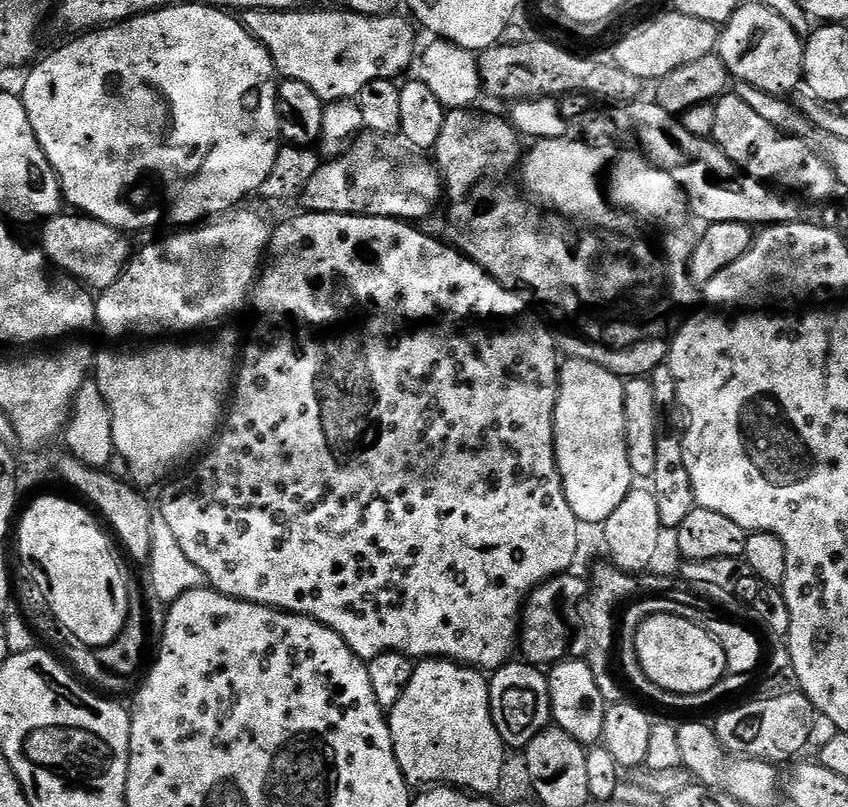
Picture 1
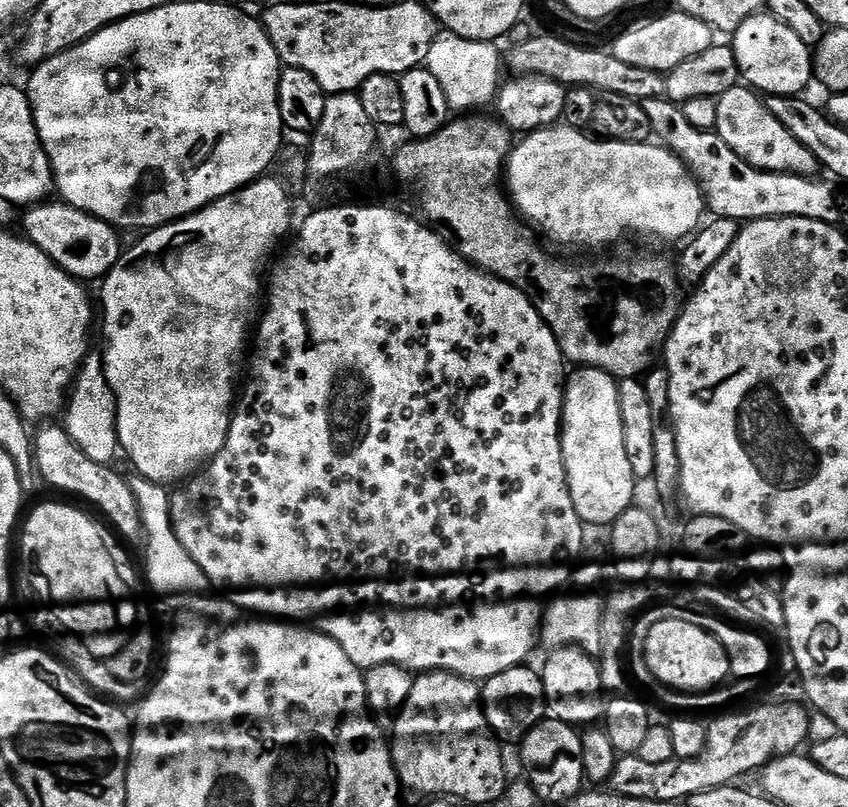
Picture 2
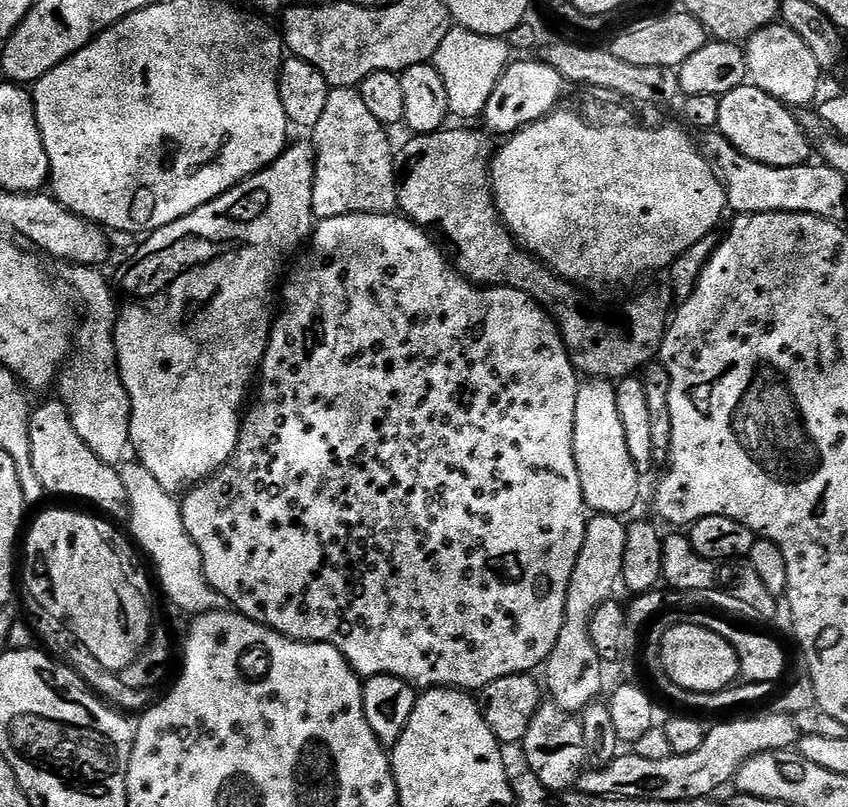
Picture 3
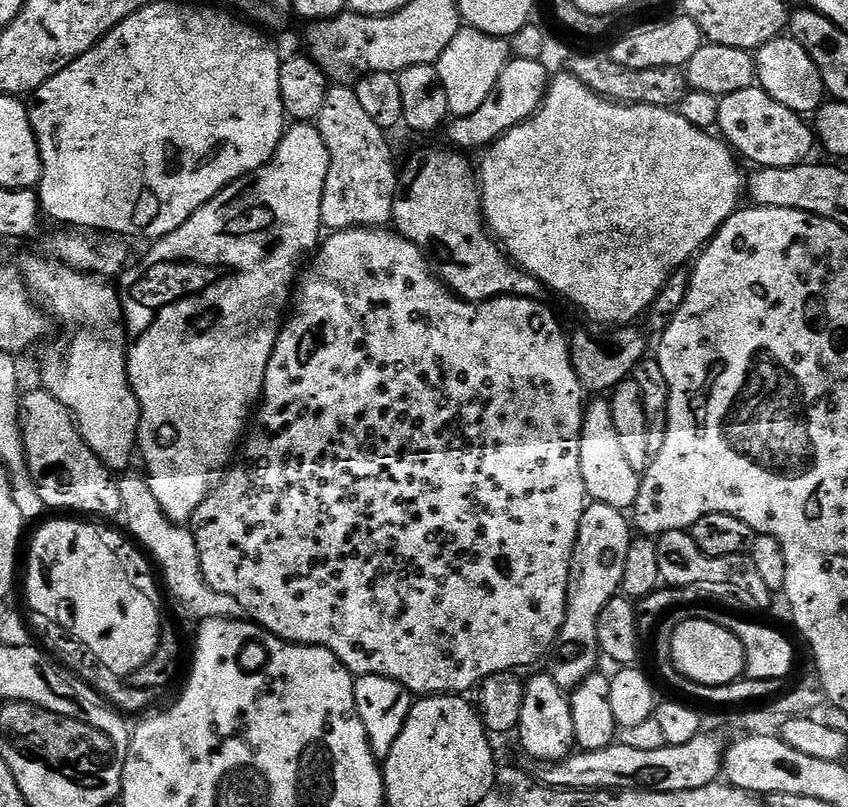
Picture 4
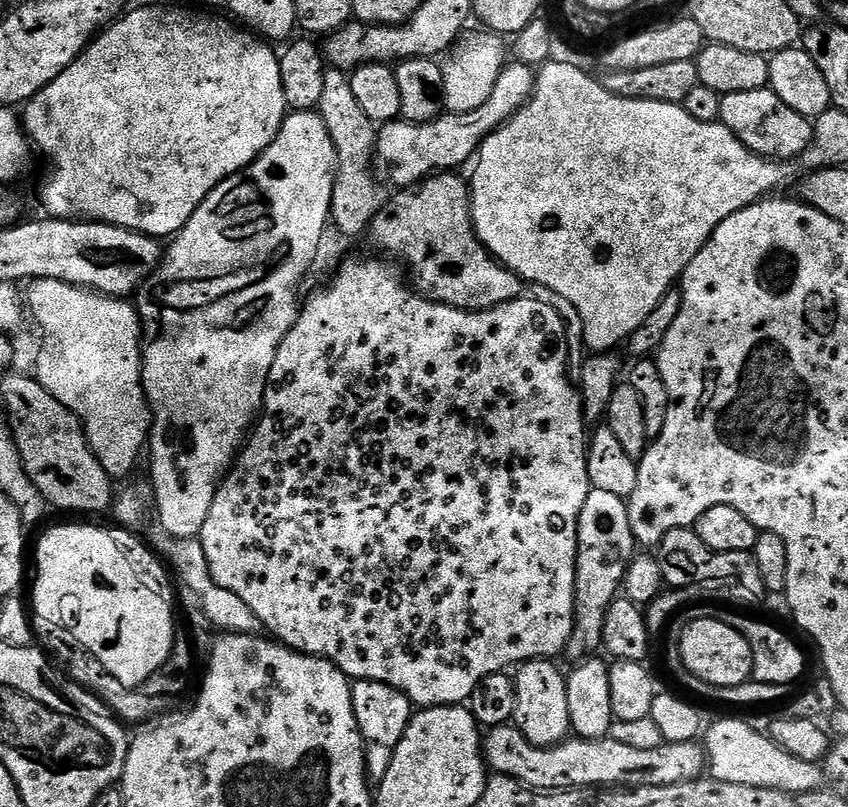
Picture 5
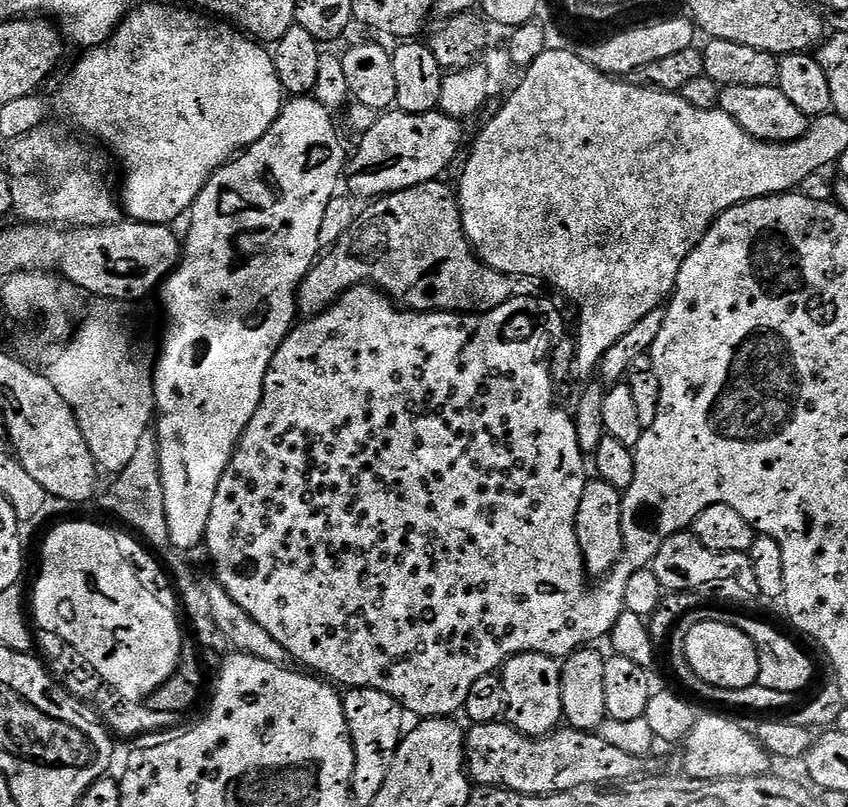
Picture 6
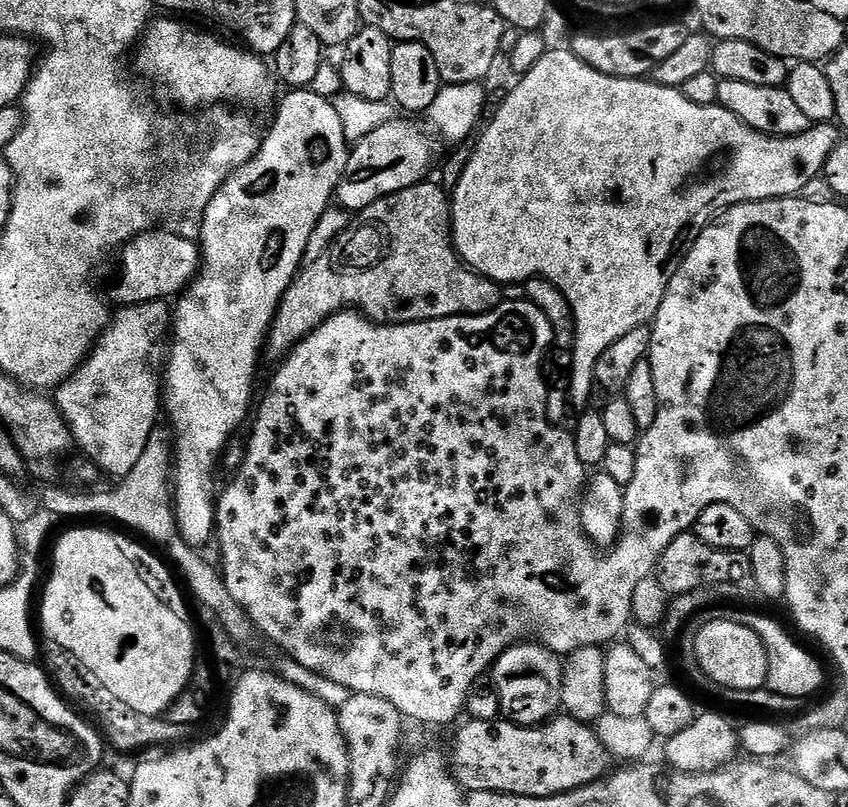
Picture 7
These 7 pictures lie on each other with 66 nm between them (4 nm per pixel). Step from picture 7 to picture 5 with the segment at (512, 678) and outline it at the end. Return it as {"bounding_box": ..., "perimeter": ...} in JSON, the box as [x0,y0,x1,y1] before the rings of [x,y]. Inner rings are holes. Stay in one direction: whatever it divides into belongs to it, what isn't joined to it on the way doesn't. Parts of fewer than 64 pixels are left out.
{"bounding_box":[515,659,570,748],"perimeter":[[[551,659],[530,660],[515,673],[515,727],[535,748],[554,748],[570,736],[570,705],[566,703],[568,681],[565,673],[555,668]]]}

